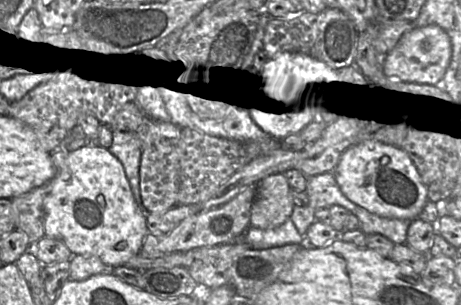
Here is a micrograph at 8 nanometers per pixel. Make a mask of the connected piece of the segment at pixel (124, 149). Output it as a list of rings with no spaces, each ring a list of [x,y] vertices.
[[[113,131],[113,143],[109,148],[122,163],[134,197],[142,206],[140,190],[140,164],[142,157],[142,143],[134,132]]]

